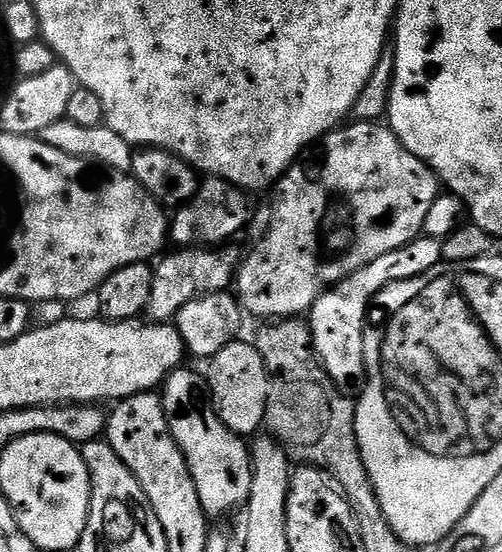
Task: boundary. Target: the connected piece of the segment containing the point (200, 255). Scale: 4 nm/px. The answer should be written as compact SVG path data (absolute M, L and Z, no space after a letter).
M183 247L175 251L179 253L168 252L158 262L160 265L154 266L153 287L147 300L146 316L155 323L171 323L185 303L207 297L210 293L230 290L237 276L241 253L240 250L238 253L235 249L223 248L227 247Z

